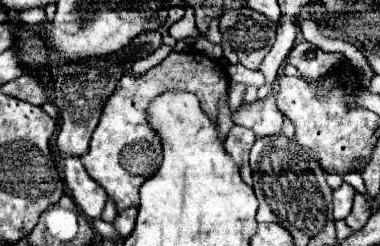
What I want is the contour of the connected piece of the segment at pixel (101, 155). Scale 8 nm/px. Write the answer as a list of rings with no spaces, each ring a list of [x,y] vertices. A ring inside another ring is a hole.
[[[188,51],[188,53],[170,53],[160,65],[148,69],[140,77],[126,73],[120,79],[114,93],[104,105],[100,123],[90,141],[90,151],[80,157],[88,175],[106,189],[108,197],[116,201],[118,211],[138,205],[140,185],[146,179],[150,179],[160,167],[162,143],[146,123],[146,109],[154,97],[172,89],[194,93],[200,99],[204,113],[216,121],[218,101],[228,91],[228,75],[226,69],[220,67],[214,59],[206,57],[200,51]],[[122,149],[124,149],[124,165],[122,165]]]

